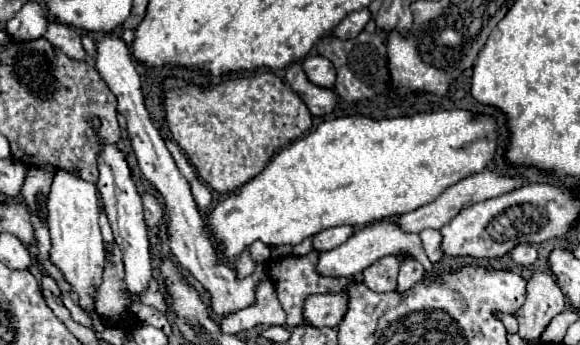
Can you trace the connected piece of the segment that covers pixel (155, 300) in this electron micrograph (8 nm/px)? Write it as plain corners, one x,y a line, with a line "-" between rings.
151,280
149,290
147,290
143,296
133,296
133,298
135,298
135,300
139,300
139,302
143,302
143,304
149,304
149,306
157,308
159,312
165,312
165,308
167,308
165,298
163,298
163,294
159,292
159,286
157,286
157,282
155,282
155,280

